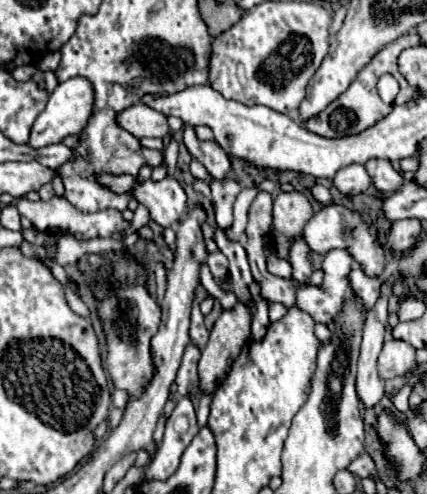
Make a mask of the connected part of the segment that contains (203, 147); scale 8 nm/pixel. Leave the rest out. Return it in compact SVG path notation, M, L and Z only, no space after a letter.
M184 127L184 143L190 151L192 157L196 157L210 173L212 179L222 181L222 179L238 179L232 171L232 163L230 157L220 149L218 143L214 141L198 141L196 133L192 127Z

